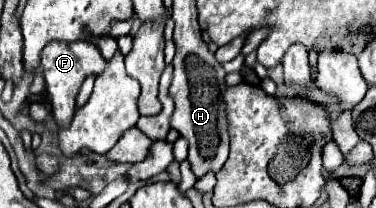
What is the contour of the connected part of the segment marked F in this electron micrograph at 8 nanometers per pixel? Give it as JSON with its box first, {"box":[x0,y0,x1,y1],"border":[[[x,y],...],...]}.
{"box":[41,40,105,126],"border":[[[87,40],[83,42],[49,42],[41,54],[43,78],[47,84],[47,92],[53,106],[53,118],[59,126],[69,126],[71,118],[77,110],[75,98],[87,74],[99,74],[105,68],[105,60],[99,54],[99,48]]]}

